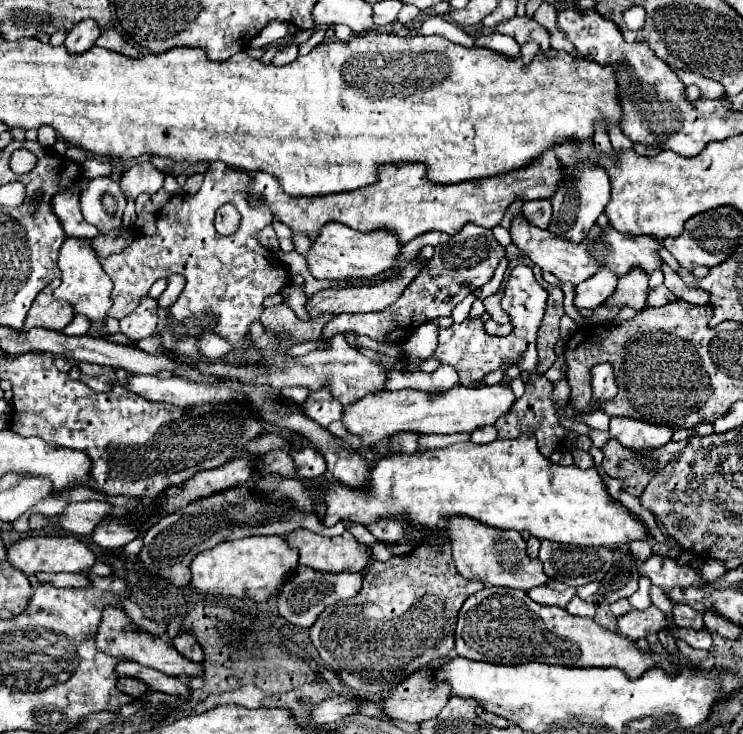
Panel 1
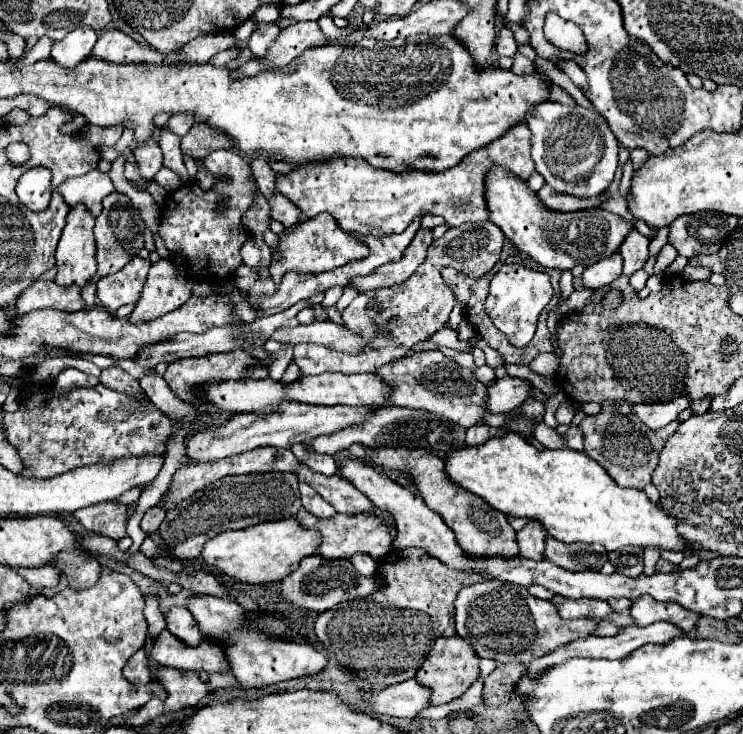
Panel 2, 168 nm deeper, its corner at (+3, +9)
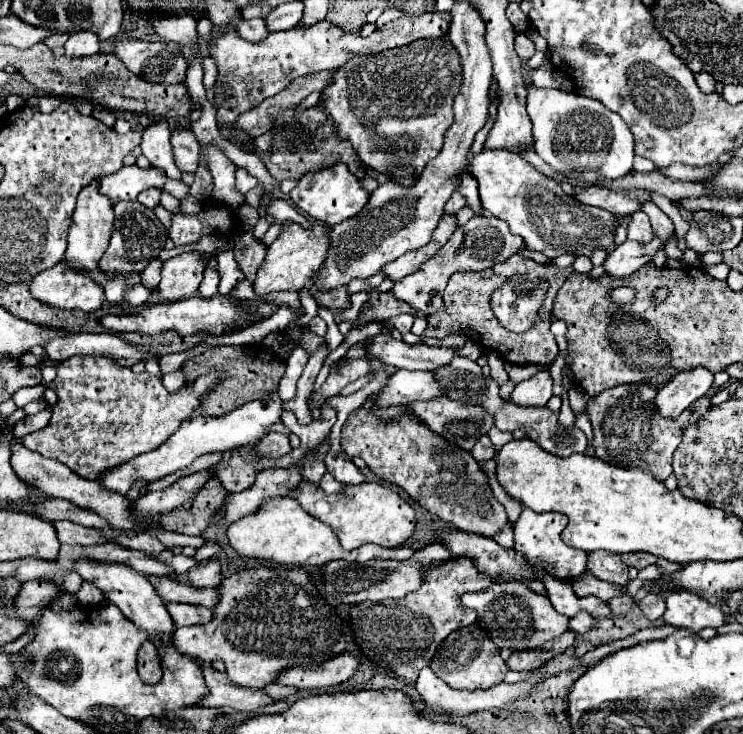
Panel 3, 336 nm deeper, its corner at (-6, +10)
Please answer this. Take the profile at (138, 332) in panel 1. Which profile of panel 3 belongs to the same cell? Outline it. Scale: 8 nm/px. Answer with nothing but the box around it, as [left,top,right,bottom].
[158,254,204,302]

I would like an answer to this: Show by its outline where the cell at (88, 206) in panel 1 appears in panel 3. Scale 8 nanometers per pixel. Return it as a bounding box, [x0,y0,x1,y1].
[98,200,166,276]

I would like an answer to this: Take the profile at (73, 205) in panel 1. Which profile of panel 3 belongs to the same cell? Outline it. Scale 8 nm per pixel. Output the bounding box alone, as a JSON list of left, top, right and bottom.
[98,164,166,204]

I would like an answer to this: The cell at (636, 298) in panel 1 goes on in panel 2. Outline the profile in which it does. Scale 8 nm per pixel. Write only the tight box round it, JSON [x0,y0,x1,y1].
[619,229,649,275]

